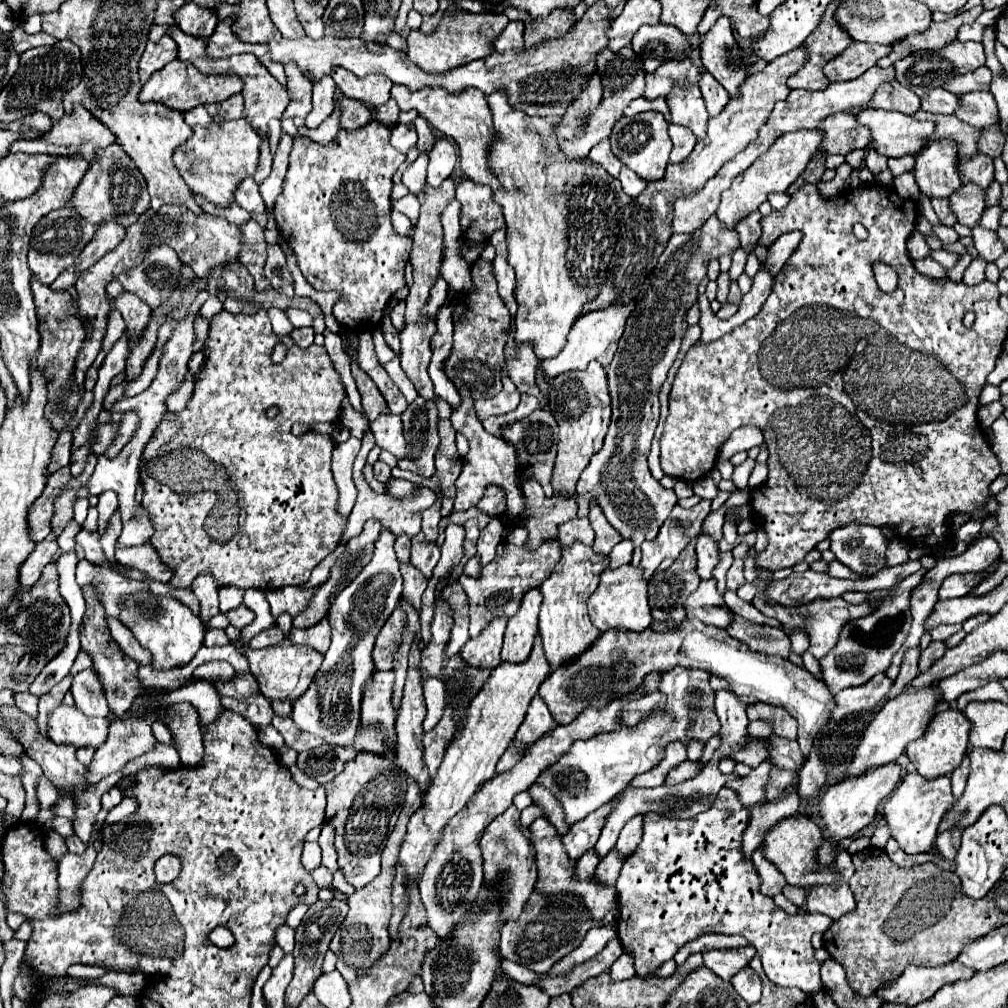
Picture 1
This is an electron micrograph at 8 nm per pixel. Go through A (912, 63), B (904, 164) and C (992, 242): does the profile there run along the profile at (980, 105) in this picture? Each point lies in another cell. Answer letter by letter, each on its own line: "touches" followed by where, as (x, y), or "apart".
A: apart
B: apart
C: apart

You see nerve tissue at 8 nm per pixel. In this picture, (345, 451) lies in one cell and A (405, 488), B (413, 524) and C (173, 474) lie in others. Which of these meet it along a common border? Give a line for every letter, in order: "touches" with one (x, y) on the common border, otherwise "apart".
A: apart
B: touches (353, 479)
C: touches (335, 484)

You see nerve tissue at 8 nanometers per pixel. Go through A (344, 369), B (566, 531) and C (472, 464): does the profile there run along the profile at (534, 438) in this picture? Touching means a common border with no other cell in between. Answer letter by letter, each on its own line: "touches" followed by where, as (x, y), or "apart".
A: apart
B: apart
C: touches (515, 458)

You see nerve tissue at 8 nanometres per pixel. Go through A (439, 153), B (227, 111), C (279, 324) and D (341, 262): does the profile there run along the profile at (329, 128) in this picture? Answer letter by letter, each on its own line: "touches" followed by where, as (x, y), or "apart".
A: apart
B: apart
C: apart
D: touches (317, 142)

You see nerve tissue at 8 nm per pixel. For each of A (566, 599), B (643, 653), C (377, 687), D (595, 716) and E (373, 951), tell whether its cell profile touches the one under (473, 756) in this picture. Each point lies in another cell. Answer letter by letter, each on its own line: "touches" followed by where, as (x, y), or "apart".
A: touches (543, 653)
B: touches (541, 683)
C: apart
D: touches (447, 823)
E: touches (395, 869)

